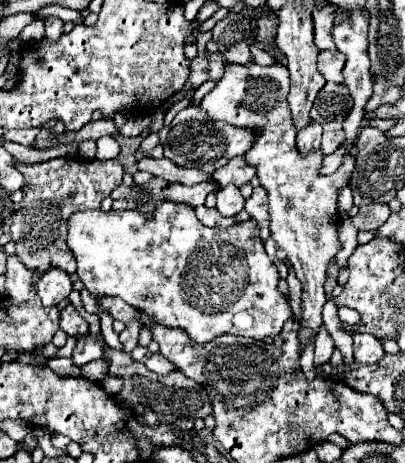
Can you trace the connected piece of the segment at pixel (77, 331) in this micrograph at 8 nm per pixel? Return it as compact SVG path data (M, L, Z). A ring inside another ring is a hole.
M70 304L68 308L62 310L62 318L60 318L60 330L66 332L66 336L82 336L84 332L88 332L88 322L76 312L76 308Z

